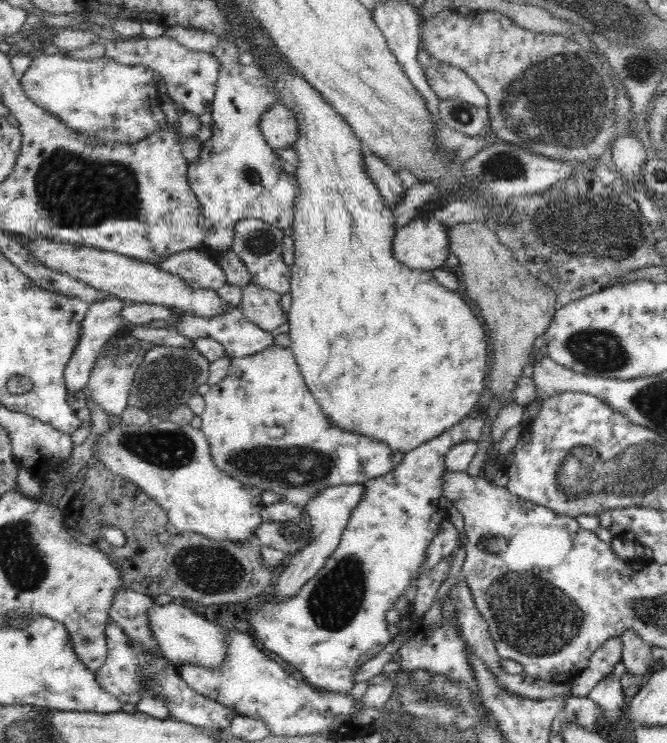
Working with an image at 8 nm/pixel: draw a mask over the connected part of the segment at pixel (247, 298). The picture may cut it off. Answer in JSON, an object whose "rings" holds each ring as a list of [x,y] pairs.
{"rings":[[[250,282],[242,287],[240,310],[248,322],[270,333],[287,320],[288,312],[282,311],[280,298],[281,294]]]}

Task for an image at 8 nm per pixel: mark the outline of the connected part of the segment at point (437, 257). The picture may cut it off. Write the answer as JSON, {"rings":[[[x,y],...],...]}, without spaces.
{"rings":[[[437,220],[410,221],[396,231],[392,254],[414,270],[439,268],[451,253],[447,230],[448,226]]]}

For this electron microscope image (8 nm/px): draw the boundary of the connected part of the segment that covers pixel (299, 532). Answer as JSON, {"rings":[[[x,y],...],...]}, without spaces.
{"rings":[[[305,513],[301,517],[286,522],[261,522],[255,531],[256,542],[288,554],[297,553],[310,542],[310,517]]]}

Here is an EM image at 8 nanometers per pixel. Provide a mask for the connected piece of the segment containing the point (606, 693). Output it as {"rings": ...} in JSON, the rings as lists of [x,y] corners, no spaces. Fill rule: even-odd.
{"rings":[[[614,673],[603,676],[596,686],[587,694],[600,708],[608,724],[614,724],[624,716],[624,692]]]}

